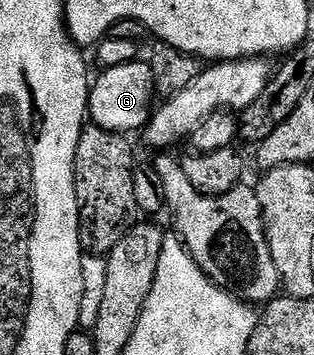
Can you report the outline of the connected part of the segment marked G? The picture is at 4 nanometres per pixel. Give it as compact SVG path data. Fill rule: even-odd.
M138 59L127 65L119 65L106 68L99 74L100 77L94 80L89 97L89 119L90 122L104 131L115 132L117 134L131 135L131 132L140 132L148 123L152 115L156 98L156 87L154 85L154 71L150 62Z

